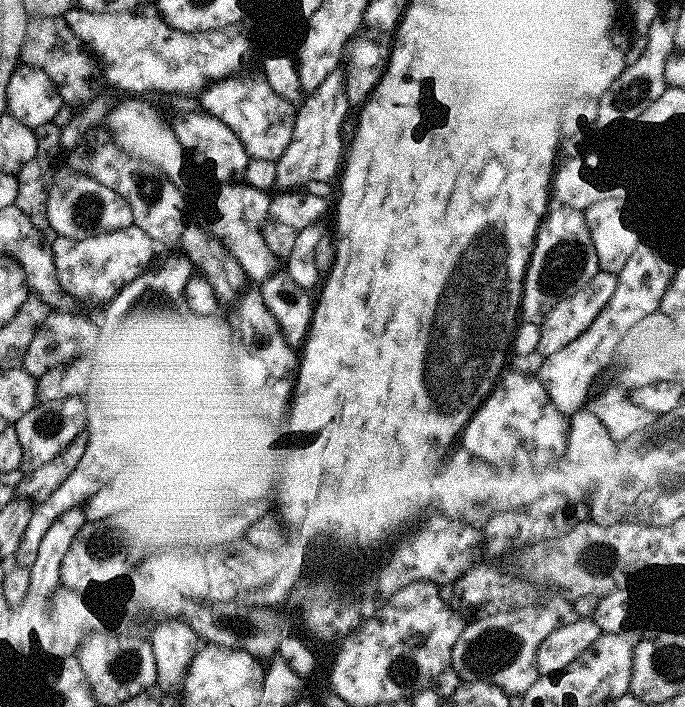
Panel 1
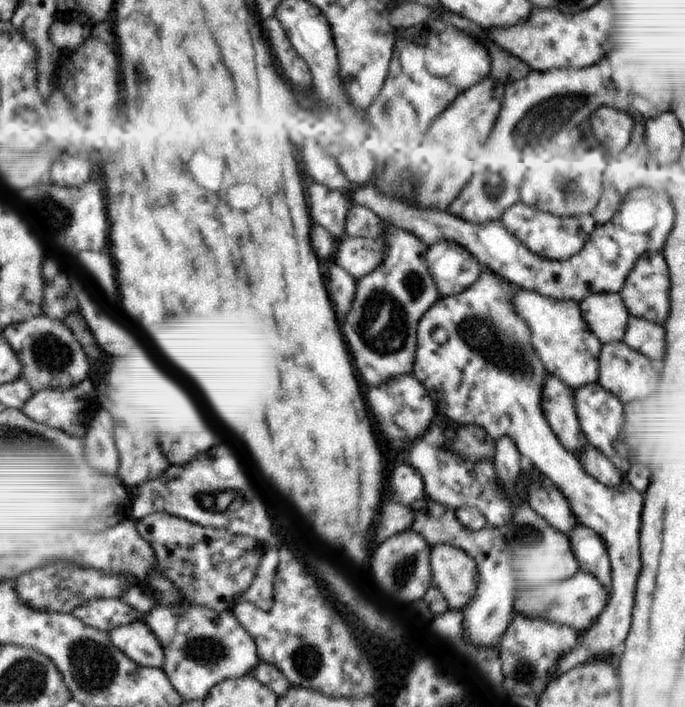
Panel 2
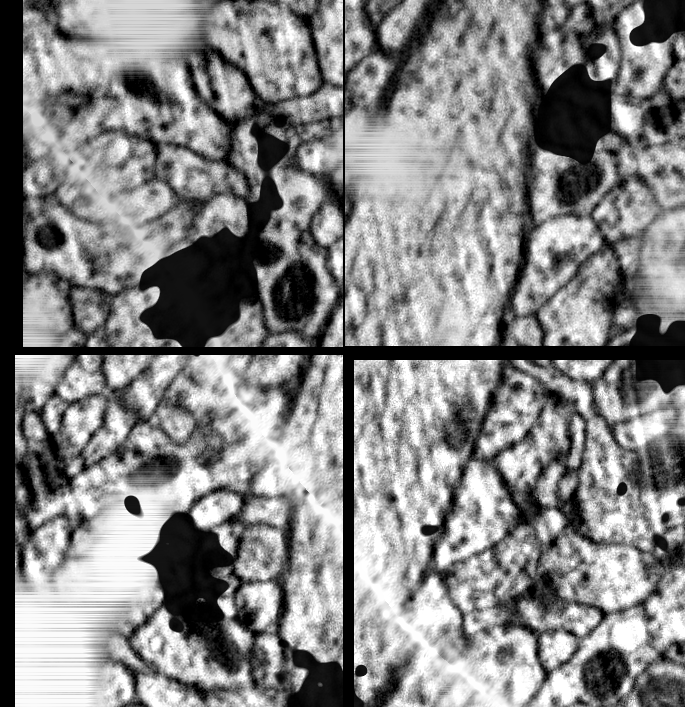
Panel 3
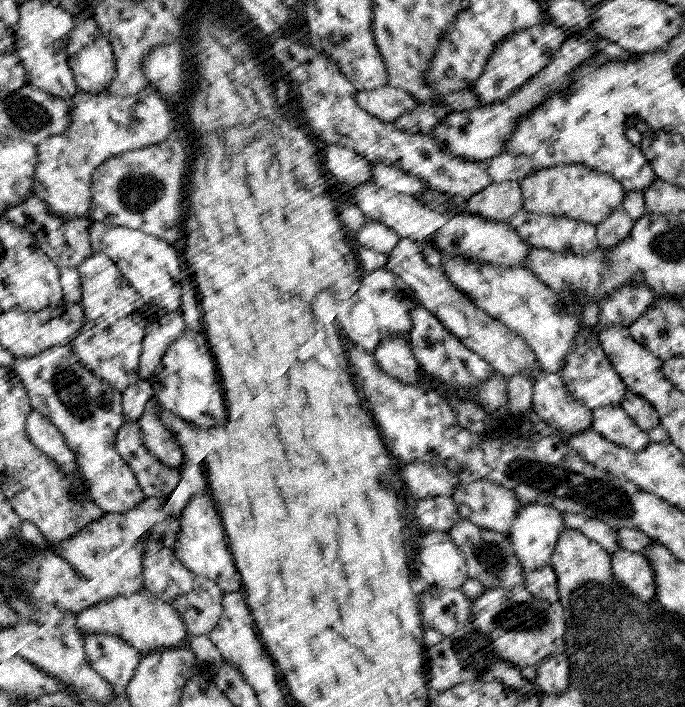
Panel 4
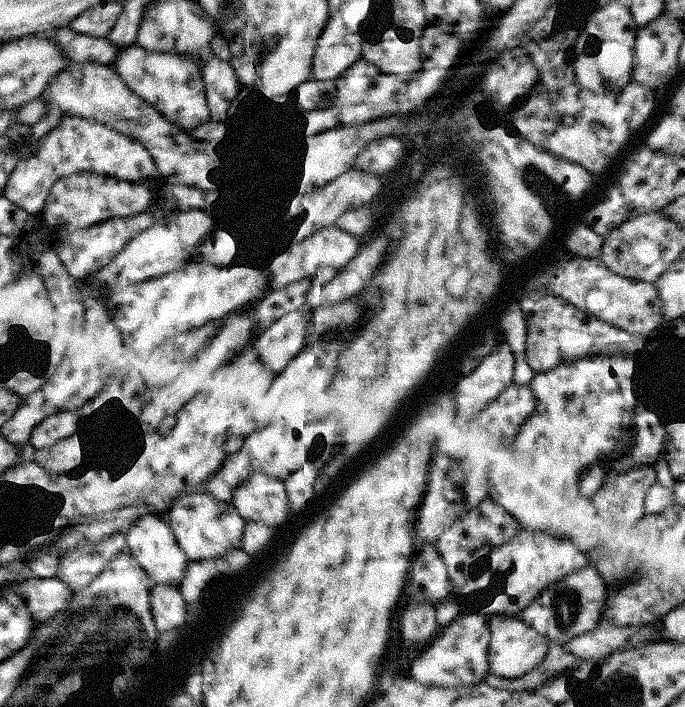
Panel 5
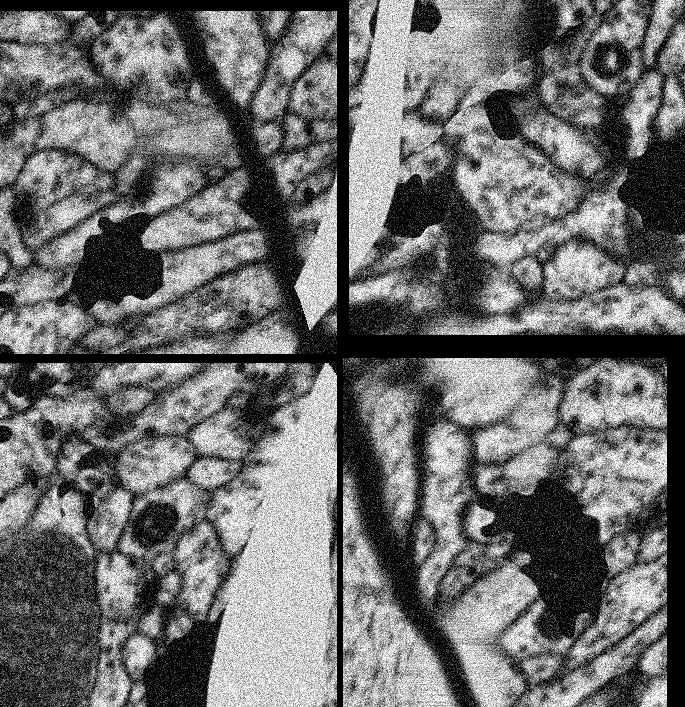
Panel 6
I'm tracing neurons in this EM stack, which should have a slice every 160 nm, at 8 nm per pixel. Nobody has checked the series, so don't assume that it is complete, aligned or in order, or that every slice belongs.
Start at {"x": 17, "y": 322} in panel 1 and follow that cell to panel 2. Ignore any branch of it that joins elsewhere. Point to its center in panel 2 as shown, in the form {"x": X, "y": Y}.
{"x": 642, "y": 336}

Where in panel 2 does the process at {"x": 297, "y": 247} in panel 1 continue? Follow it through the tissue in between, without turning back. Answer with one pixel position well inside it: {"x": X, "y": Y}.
{"x": 328, "y": 210}

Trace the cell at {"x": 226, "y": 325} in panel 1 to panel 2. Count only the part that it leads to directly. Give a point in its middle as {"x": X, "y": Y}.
{"x": 474, "y": 355}

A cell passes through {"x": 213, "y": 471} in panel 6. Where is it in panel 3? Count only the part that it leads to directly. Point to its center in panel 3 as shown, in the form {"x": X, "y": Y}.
{"x": 271, "y": 512}

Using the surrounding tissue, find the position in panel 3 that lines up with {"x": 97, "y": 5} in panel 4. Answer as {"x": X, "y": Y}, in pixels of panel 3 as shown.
{"x": 596, "y": 2}

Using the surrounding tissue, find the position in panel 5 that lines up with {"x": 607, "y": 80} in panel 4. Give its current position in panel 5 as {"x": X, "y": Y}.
{"x": 89, "y": 116}

